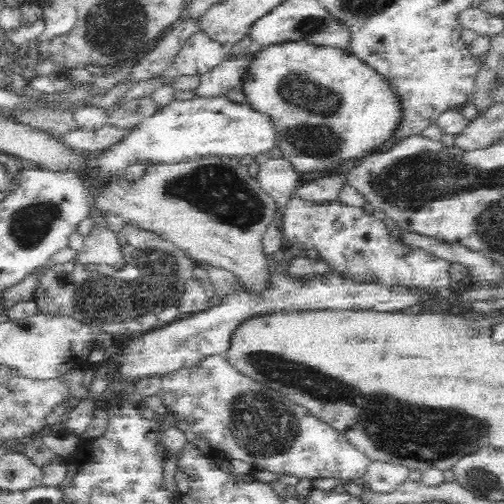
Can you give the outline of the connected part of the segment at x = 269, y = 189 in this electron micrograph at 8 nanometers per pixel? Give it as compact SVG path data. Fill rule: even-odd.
M269 158L265 162L258 165L259 171L255 174L258 184L264 189L265 193L269 193L271 197L277 202L278 214L286 212L286 204L290 197L294 196L293 192L298 187L298 172L290 164L289 160L282 158Z

